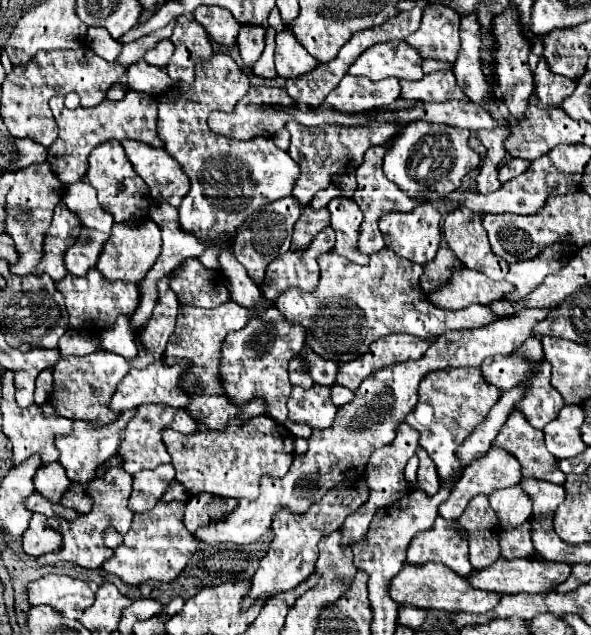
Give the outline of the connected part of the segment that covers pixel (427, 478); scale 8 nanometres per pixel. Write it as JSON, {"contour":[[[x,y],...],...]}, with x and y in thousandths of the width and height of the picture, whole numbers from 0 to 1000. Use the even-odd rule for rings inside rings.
{"contour":[[[707,704],[704,717],[711,723],[711,735],[707,735],[707,767],[717,770],[724,780],[734,780],[745,770],[745,751],[741,751],[741,742],[734,735],[734,726],[721,717],[721,710],[714,710],[714,704]]]}

